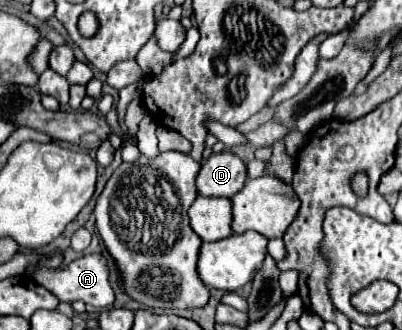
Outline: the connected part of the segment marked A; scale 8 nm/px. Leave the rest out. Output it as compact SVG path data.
M85 254L59 270L41 268L35 274L35 282L45 286L49 292L53 292L61 302L83 300L85 304L93 304L93 306L111 306L115 302L113 286L109 282L109 268L103 254Z

